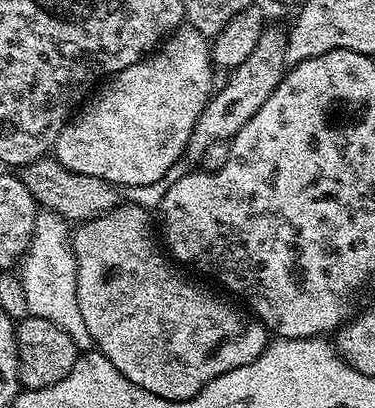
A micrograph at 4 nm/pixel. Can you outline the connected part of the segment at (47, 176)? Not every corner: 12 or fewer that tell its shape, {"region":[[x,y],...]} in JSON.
{"region":[[55,157],[20,168],[46,211],[74,224],[114,211],[118,188]]}

